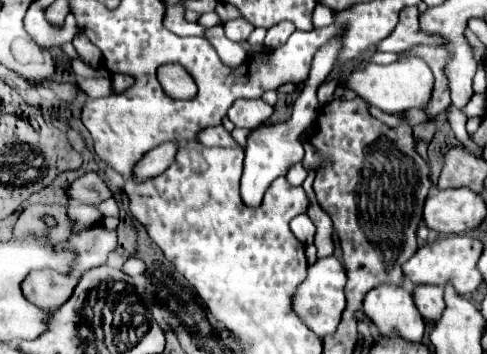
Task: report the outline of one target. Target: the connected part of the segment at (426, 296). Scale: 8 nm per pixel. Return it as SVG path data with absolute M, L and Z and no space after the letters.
M434 285L416 287L414 289L414 299L416 299L418 311L430 323L436 323L442 317L442 311L446 309L444 289L442 287L434 287Z

